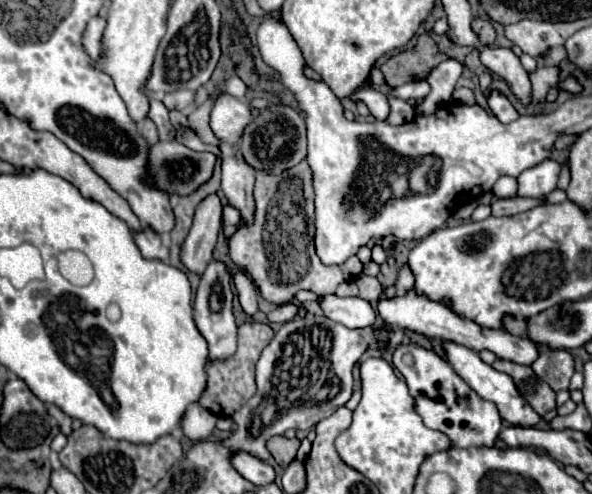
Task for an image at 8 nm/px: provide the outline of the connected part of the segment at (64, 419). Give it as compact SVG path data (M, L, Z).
M47 405L47 413L57 419L61 433L65 433L65 435L71 433L71 417L67 417L67 415L65 415L61 409L57 409L55 405Z

